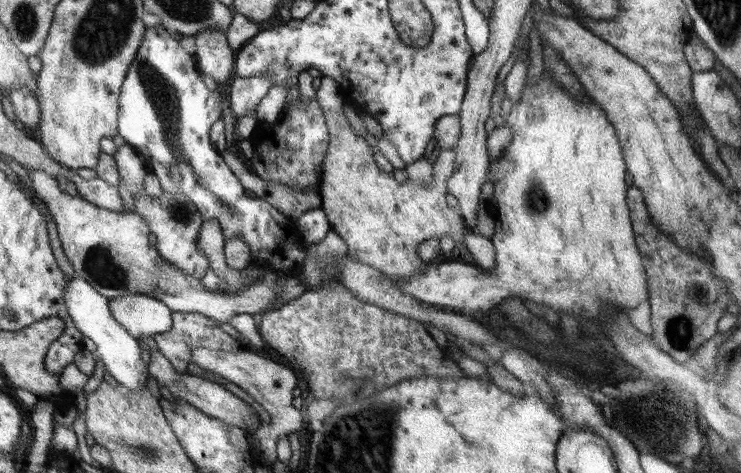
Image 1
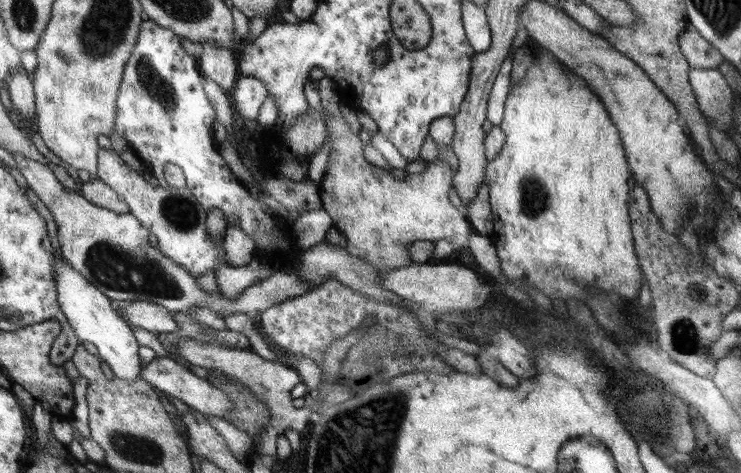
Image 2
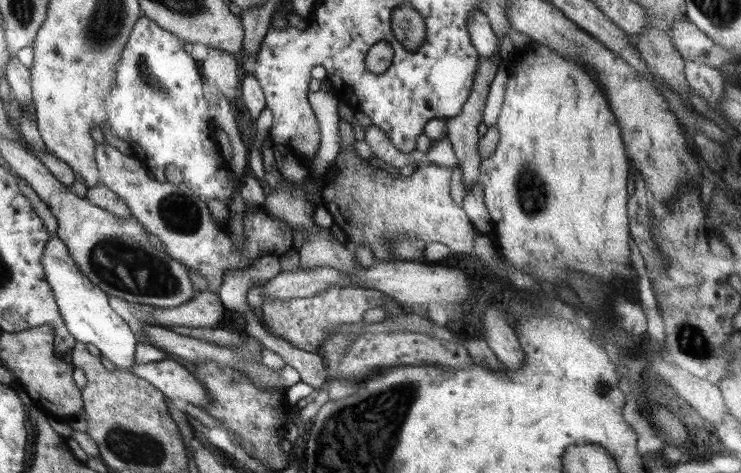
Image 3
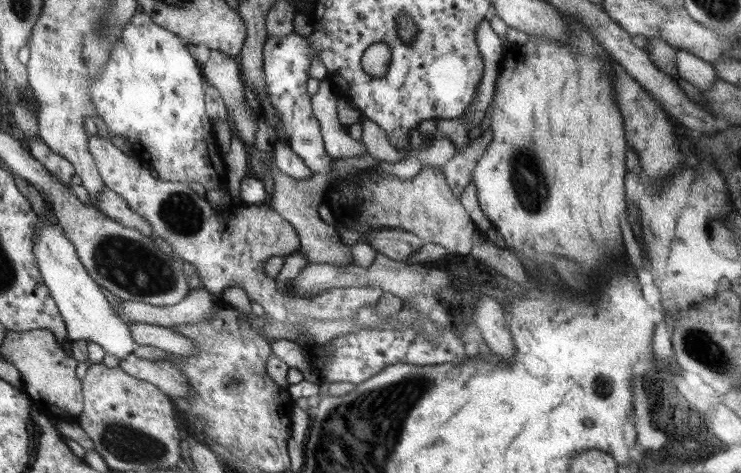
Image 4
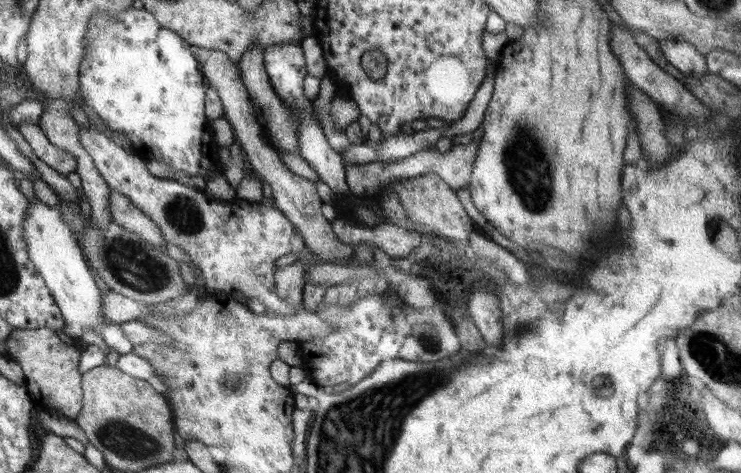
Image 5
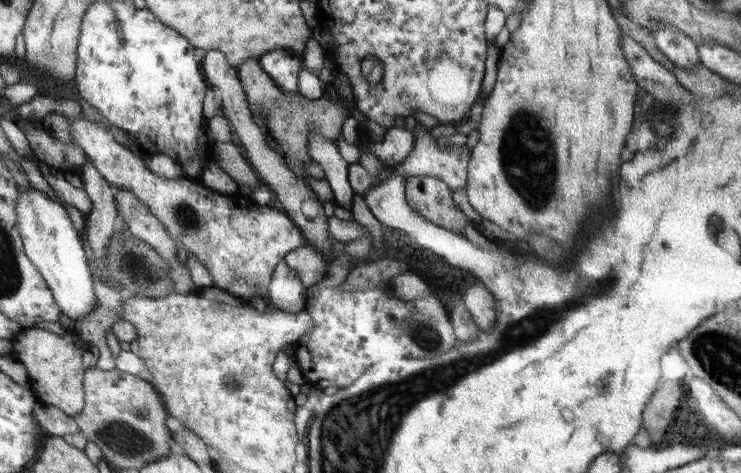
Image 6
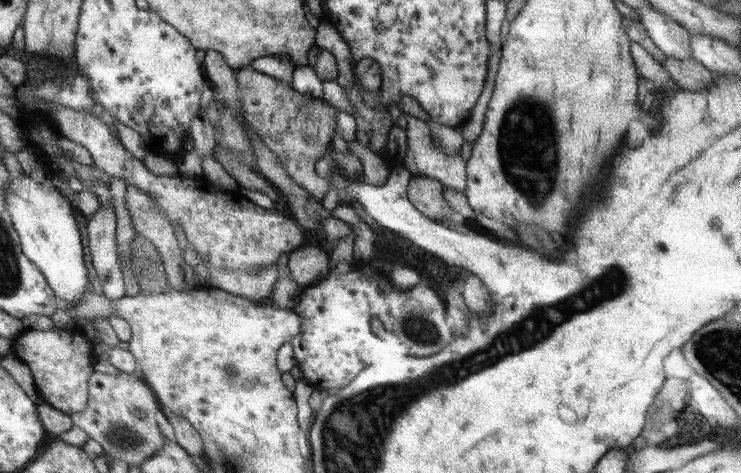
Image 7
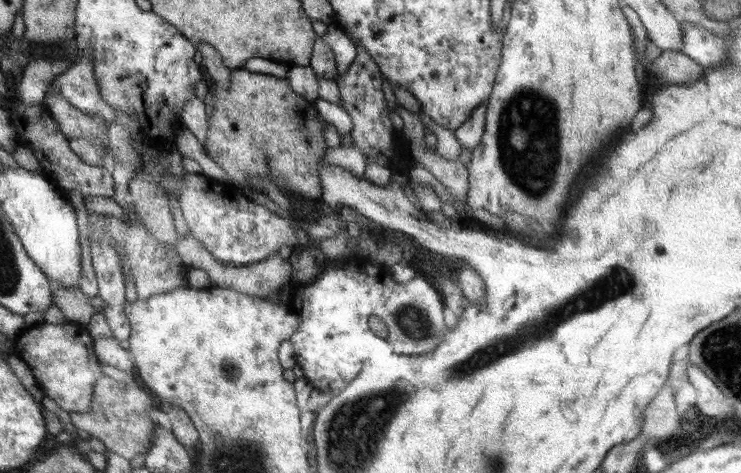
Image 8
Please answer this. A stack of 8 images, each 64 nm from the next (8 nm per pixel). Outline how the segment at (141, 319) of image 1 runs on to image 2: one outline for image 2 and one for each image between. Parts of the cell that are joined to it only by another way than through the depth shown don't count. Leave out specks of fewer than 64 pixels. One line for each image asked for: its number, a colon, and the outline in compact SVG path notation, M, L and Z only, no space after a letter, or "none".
2: M131 302L125 308L123 320L131 326L145 328L151 334L161 334L161 332L177 332L175 320L167 316L167 310L163 306L157 306L153 302Z

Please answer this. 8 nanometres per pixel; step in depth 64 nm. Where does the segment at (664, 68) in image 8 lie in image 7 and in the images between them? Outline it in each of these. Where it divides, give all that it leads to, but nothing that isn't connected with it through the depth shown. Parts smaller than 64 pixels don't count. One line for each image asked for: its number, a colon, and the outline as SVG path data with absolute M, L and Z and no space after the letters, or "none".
7: M665 56L665 60L659 64L669 74L669 80L673 80L673 84L679 86L679 90L699 92L703 90L703 86L709 86L709 82L713 82L715 78L713 72L709 72L703 64L699 64L693 58Z

